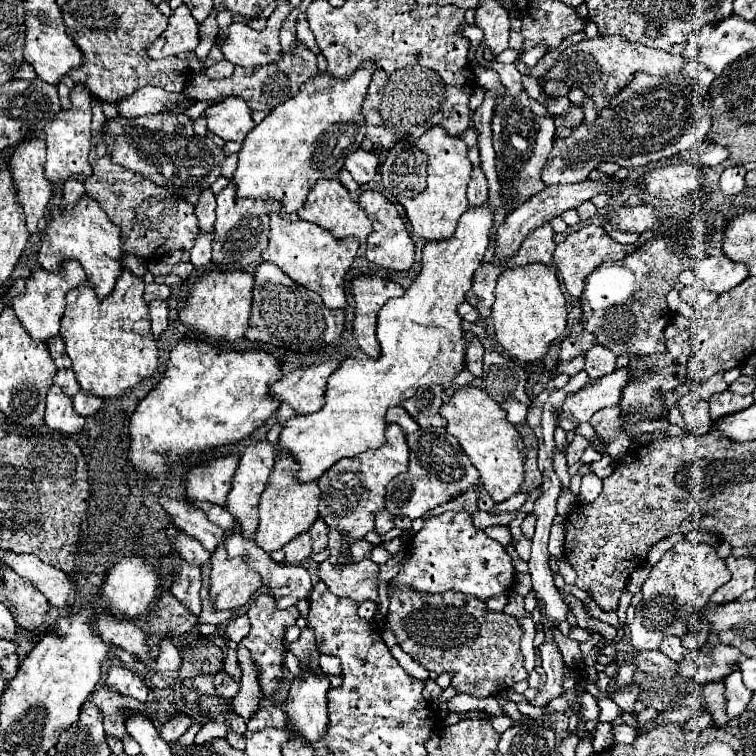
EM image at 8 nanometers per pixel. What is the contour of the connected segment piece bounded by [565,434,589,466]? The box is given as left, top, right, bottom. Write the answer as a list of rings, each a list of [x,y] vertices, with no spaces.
[[[575,434],[575,438],[573,438],[573,442],[569,442],[569,446],[567,446],[567,450],[565,450],[565,456],[567,456],[567,466],[573,466],[581,456],[583,456],[583,452],[589,448],[589,444],[587,444],[587,438],[583,438],[583,436],[579,436],[579,434]]]

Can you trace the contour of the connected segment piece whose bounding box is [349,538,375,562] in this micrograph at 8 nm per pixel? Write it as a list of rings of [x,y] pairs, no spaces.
[[[357,540],[357,542],[353,542],[353,546],[349,546],[349,550],[351,550],[351,554],[353,554],[353,562],[359,562],[359,560],[363,560],[365,558],[365,554],[369,552],[369,550],[373,550],[375,546],[373,544],[369,544],[367,540]]]

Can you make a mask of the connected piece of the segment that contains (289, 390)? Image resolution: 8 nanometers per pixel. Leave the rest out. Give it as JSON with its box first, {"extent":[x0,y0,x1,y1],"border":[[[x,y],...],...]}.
{"extent":[269,360,337,416],"border":[[[329,360],[323,364],[301,368],[277,380],[269,388],[269,394],[279,402],[287,402],[297,416],[313,414],[323,406],[327,378],[333,370],[337,370],[337,366],[337,360]]]}

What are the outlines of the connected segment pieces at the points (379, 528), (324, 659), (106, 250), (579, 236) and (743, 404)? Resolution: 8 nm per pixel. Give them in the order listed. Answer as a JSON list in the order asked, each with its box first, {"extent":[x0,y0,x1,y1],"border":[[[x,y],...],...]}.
[{"extent":[375,510,393,536],"border":[[[379,510],[379,512],[375,514],[375,532],[383,536],[383,534],[389,532],[391,528],[393,528],[393,514],[387,512],[387,510]]]},{"extent":[319,654,341,674],"border":[[[321,654],[319,664],[321,664],[321,670],[323,670],[325,674],[339,674],[339,672],[341,672],[341,664],[339,664],[339,658],[337,658],[337,656]]]},{"extent":[37,196,123,300],"border":[[[83,196],[73,210],[55,208],[55,212],[45,228],[45,234],[41,240],[41,250],[37,256],[39,256],[41,266],[49,272],[59,272],[67,260],[81,262],[83,270],[87,272],[89,284],[93,286],[93,290],[97,292],[97,296],[101,300],[105,300],[113,292],[113,286],[123,272],[121,232],[117,230],[117,226],[113,226],[113,222],[99,208],[99,204],[95,200],[91,200],[89,196]]]},{"extent":[553,224,637,298],"border":[[[587,224],[575,232],[571,232],[567,236],[565,242],[557,244],[557,250],[553,254],[553,262],[557,266],[557,272],[559,272],[559,278],[563,280],[567,292],[573,296],[573,298],[581,298],[583,294],[583,280],[603,262],[609,262],[609,260],[621,260],[629,254],[633,254],[637,250],[635,244],[629,244],[629,246],[623,246],[619,242],[615,242],[605,230],[601,230],[599,224]]]},{"extent":[709,390,753,420],"border":[[[725,390],[721,394],[713,394],[709,398],[709,404],[711,404],[711,420],[721,420],[729,414],[749,408],[753,404],[753,396],[739,396]]]}]

